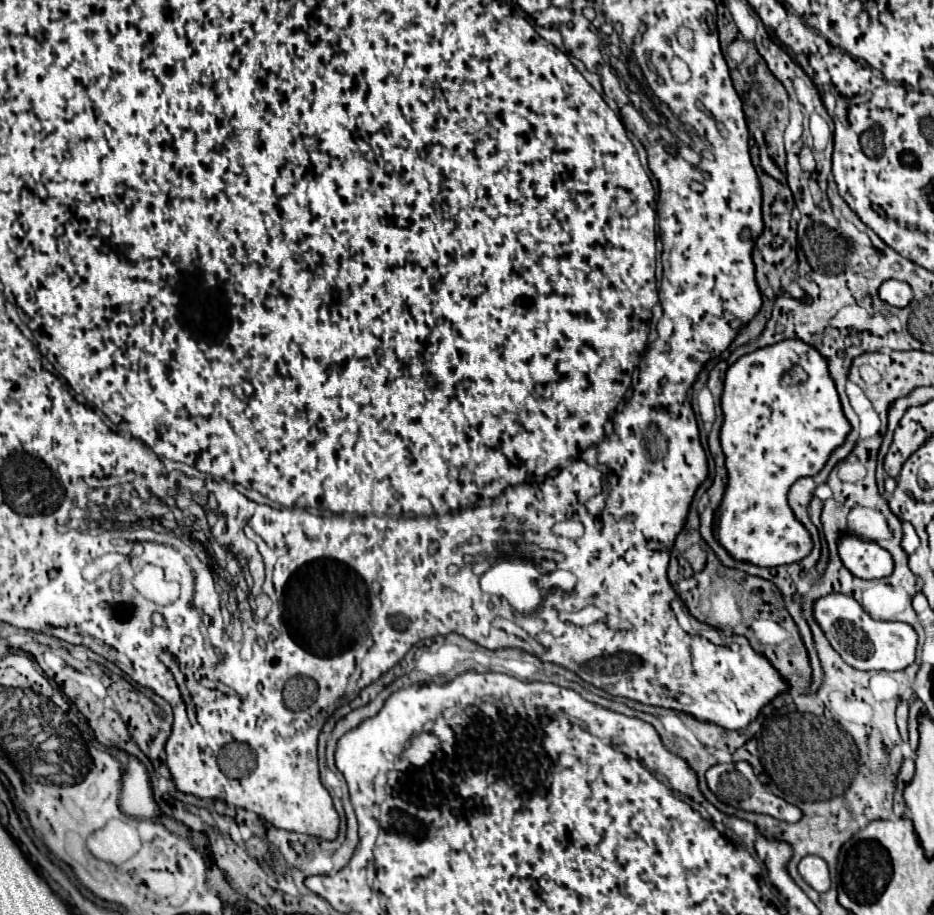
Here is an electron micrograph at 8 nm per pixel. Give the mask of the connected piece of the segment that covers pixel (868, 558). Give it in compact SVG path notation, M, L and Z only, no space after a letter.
M842 533L838 539L838 555L842 563L860 579L888 577L894 561L886 549L874 541L864 541L852 533Z

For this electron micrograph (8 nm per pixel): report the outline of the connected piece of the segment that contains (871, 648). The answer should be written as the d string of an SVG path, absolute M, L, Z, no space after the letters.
M830 593L814 601L814 619L824 631L826 639L834 647L834 651L852 667L860 671L900 671L914 663L918 635L908 623L890 623L872 619L856 599Z

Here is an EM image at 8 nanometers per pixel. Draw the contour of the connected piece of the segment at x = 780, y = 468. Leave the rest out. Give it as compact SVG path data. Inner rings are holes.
M780 341L776 345L756 349L756 351L748 353L748 355L740 357L734 365L728 367L726 379L724 379L724 391L722 391L722 411L724 411L724 421L722 421L722 427L720 427L720 443L722 443L722 451L726 455L728 483L726 483L726 491L724 491L720 507L714 511L716 541L728 551L728 555L732 559L746 561L746 563L752 563L752 565L758 565L758 567L778 567L778 565L788 565L788 563L796 563L796 561L804 559L812 551L812 539L810 539L808 531L794 519L794 513L788 507L788 501L786 501L788 489L792 487L792 483L796 479L806 477L806 475L816 475L824 467L828 455L836 447L840 447L844 443L844 439L846 439L846 435L850 431L850 423L846 421L846 417L842 413L842 405L840 405L838 393L834 389L834 381L828 375L826 361L822 361L822 355L814 347L810 347L810 345L802 343L802 341Z

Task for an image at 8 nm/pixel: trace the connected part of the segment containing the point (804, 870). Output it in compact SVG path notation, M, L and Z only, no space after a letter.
M806 855L798 863L798 873L802 879L816 891L828 891L830 889L830 875L828 865L816 855Z

